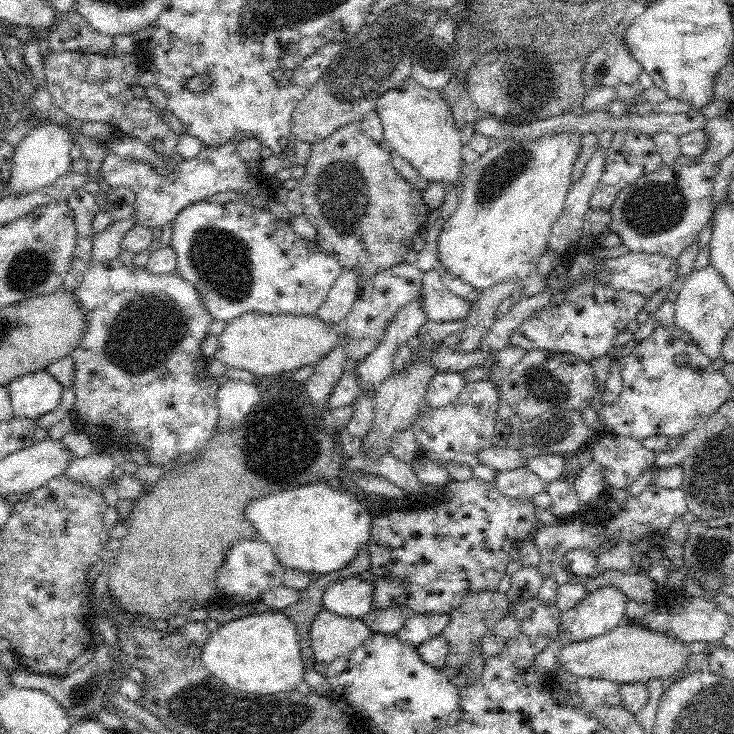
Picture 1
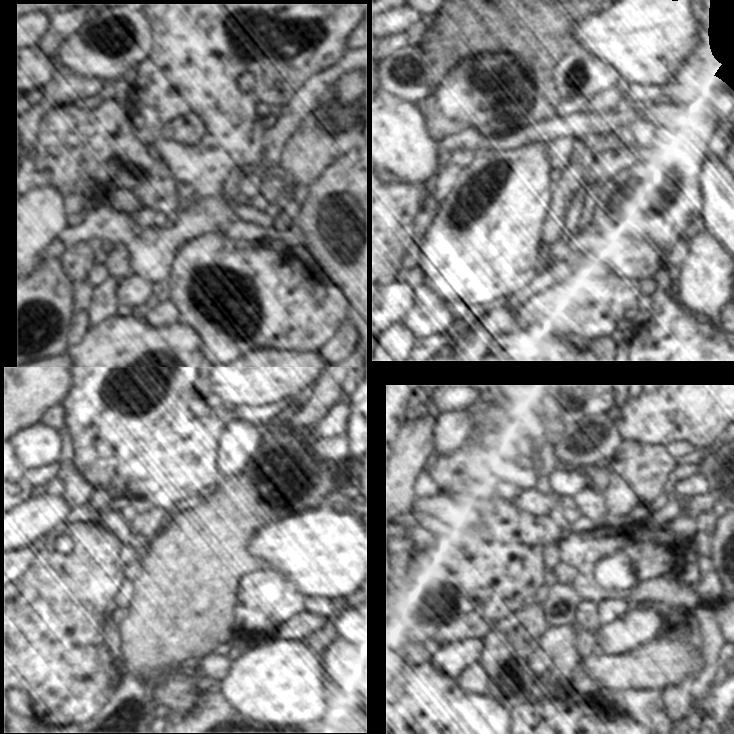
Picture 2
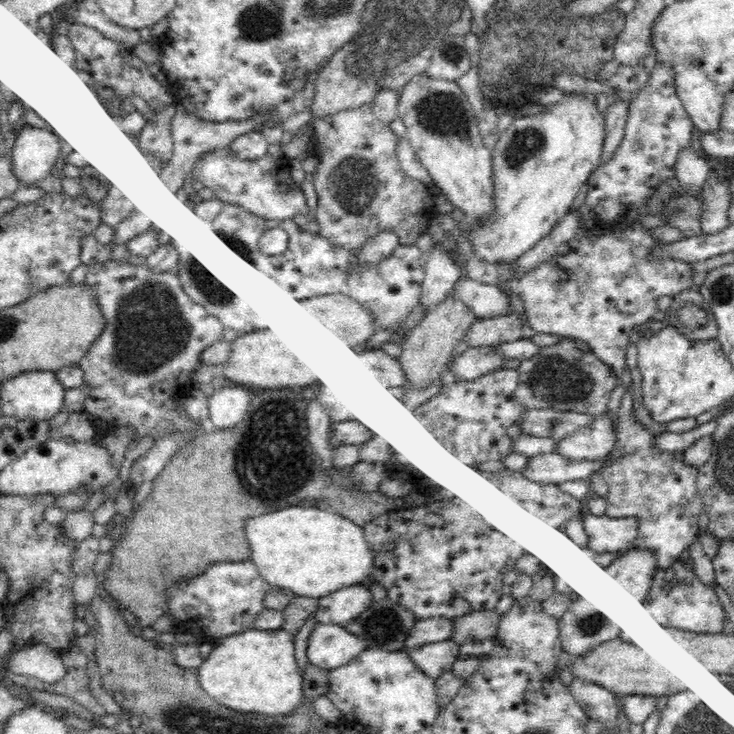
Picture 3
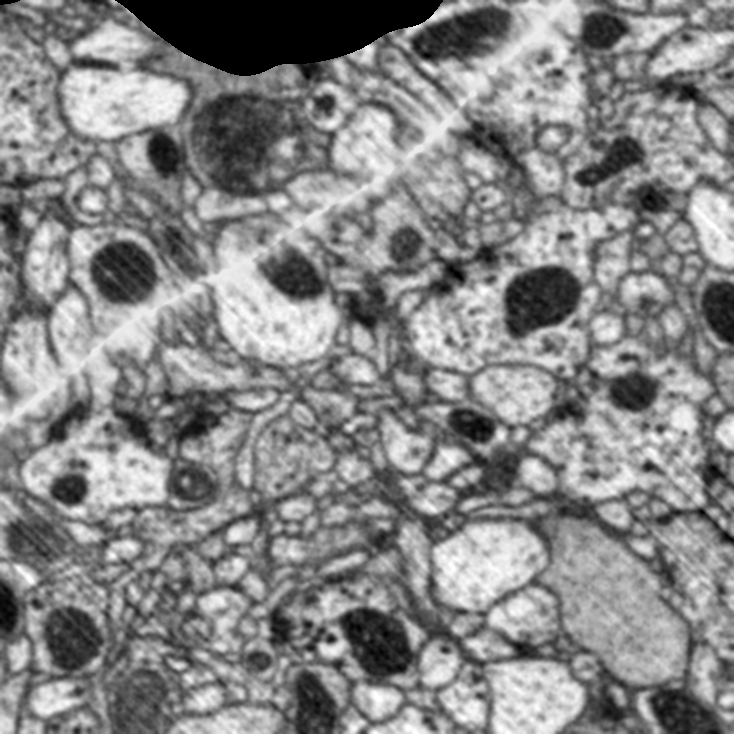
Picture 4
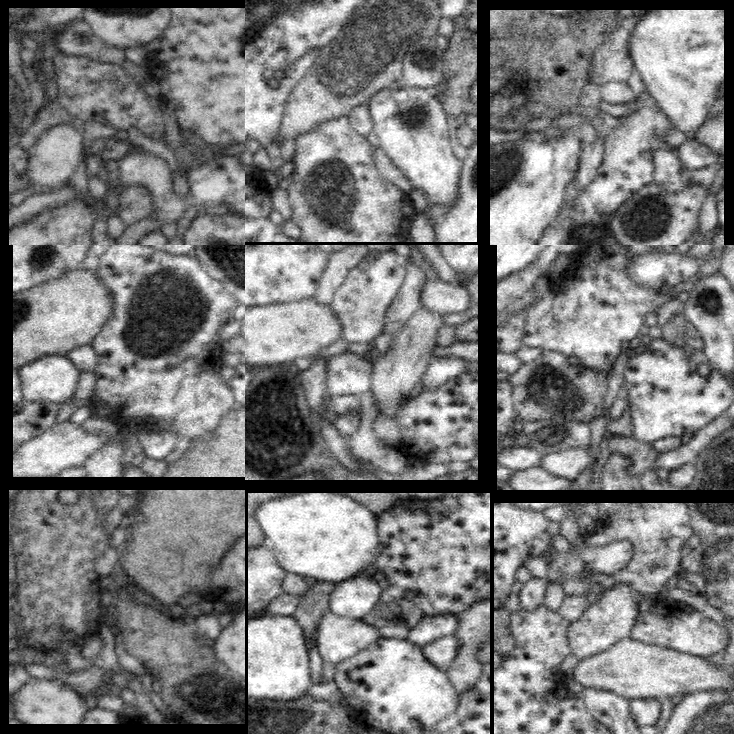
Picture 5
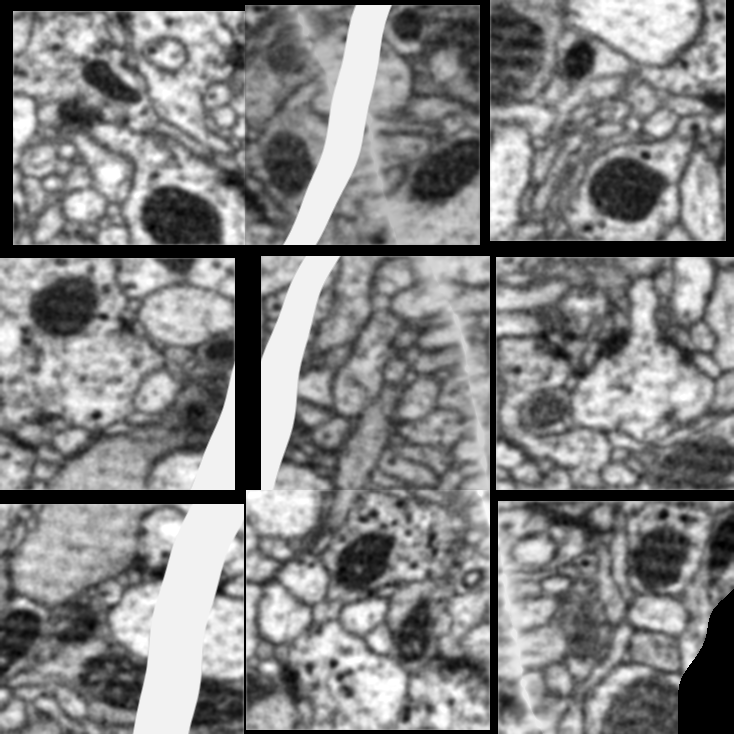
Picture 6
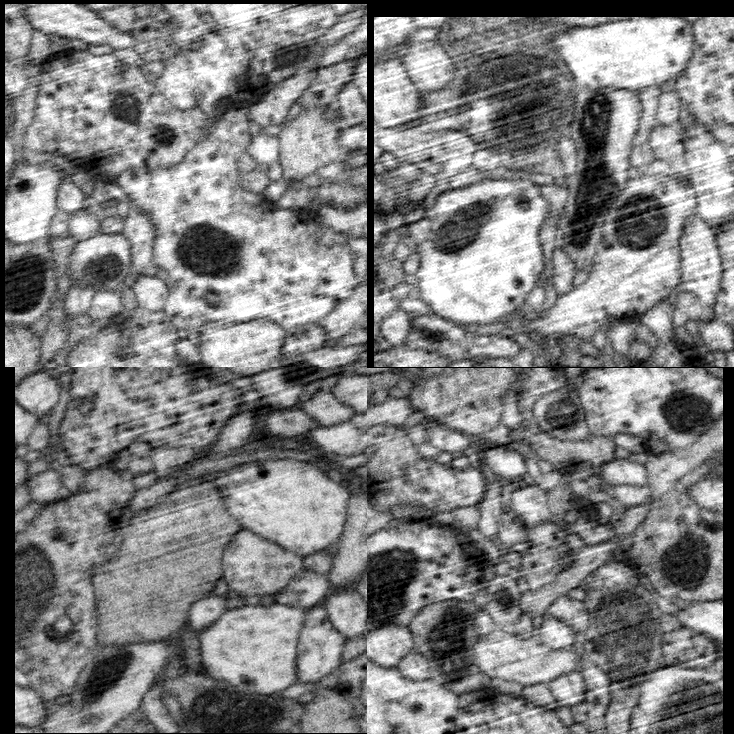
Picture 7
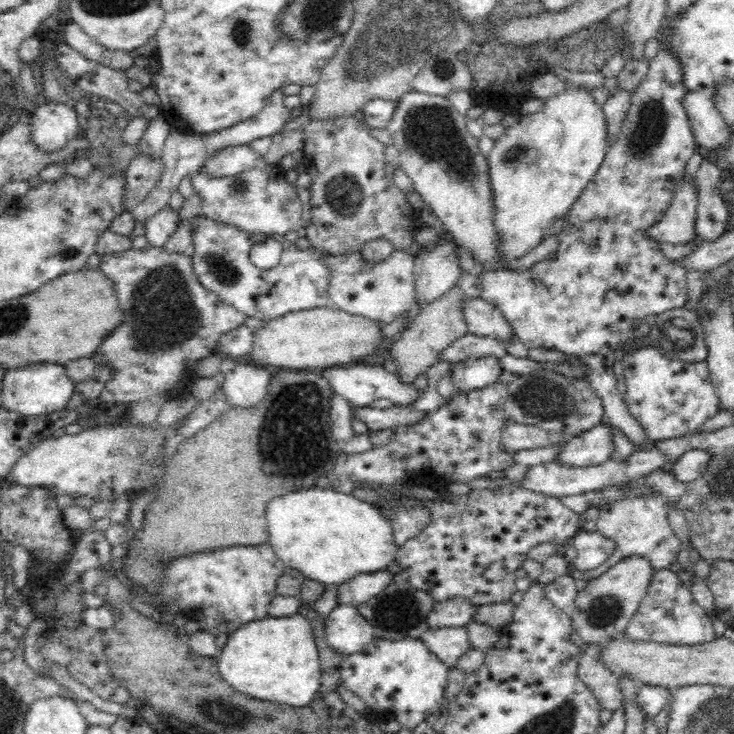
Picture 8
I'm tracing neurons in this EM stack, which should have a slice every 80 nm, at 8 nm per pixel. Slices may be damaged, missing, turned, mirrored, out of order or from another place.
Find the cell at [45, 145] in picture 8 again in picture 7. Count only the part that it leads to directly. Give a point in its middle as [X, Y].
[31, 203]

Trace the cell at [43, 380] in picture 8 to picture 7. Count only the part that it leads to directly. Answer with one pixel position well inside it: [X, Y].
[38, 393]

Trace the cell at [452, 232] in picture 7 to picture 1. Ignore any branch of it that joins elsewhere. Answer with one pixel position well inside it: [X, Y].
[502, 226]

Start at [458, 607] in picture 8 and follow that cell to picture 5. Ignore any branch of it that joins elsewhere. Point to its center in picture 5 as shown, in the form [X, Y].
[430, 628]

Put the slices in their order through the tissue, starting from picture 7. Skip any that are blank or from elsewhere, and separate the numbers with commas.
7, 4, 6, 2, 1, 5, 3, 8

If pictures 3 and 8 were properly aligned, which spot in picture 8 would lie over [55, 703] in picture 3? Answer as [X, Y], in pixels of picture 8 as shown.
[70, 686]

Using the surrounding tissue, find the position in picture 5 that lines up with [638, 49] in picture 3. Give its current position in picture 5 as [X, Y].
[626, 60]

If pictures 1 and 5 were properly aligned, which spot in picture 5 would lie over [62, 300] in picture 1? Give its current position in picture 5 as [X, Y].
[75, 287]

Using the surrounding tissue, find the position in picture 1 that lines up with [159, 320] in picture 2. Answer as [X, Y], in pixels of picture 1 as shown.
[153, 274]

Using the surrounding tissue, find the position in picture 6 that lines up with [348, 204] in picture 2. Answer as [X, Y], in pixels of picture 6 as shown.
[295, 146]

